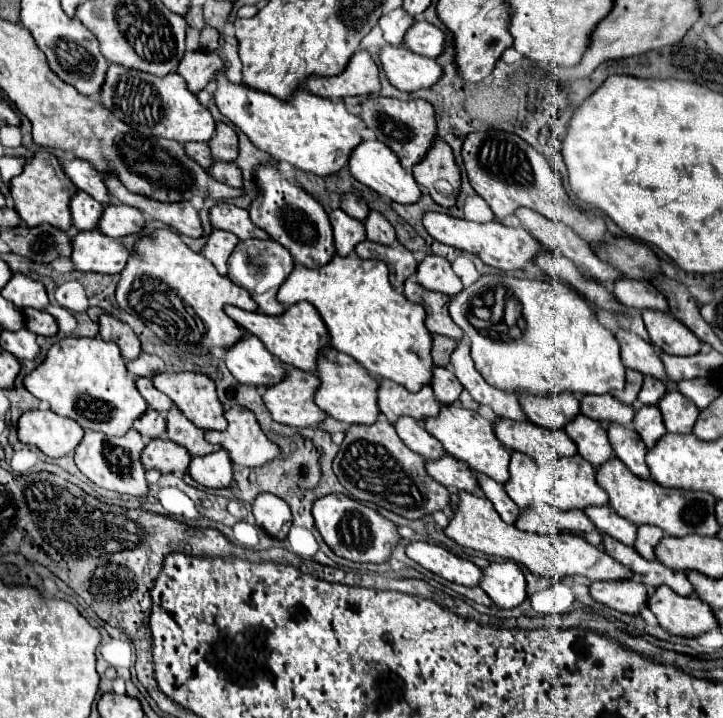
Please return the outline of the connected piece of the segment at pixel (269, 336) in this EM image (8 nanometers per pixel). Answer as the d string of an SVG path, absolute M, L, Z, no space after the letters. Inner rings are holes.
M309 302L291 304L279 316L267 316L261 312L247 312L247 310L241 310L237 306L225 306L225 314L231 320L235 320L241 328L245 328L249 334L255 334L273 356L281 358L283 364L295 366L299 370L315 372L317 350L329 344L329 334L325 330L325 324L323 324L319 312Z

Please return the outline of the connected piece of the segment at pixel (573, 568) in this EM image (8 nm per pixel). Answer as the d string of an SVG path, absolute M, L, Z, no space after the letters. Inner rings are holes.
M459 492L459 504L453 510L453 518L449 520L445 534L461 546L479 550L489 556L511 558L521 566L527 566L533 574L545 578L563 578L563 576L587 576L589 580L621 580L631 578L629 568L613 560L607 552L599 552L597 546L581 540L581 536L573 536L571 532L563 532L557 536L537 536L533 532L521 532L515 524L505 524L501 516L497 516L493 504L485 500L485 496L477 496L471 492Z

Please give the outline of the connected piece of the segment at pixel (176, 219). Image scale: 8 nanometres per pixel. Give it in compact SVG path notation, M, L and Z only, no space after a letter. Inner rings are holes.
M103 174L103 182L105 182L109 194L115 200L147 212L155 220L167 224L169 228L175 228L175 232L179 232L179 234L185 234L185 236L191 236L191 238L201 236L203 230L201 230L199 214L189 202L165 204L165 202L159 202L159 200L149 200L147 196L129 192L125 188L125 184L121 184L121 180L117 180L117 176L113 176L113 174Z

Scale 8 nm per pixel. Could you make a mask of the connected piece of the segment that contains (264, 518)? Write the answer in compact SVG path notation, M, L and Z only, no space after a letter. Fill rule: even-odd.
M259 494L253 504L253 516L259 526L273 538L285 540L287 532L291 528L291 510L275 494Z

